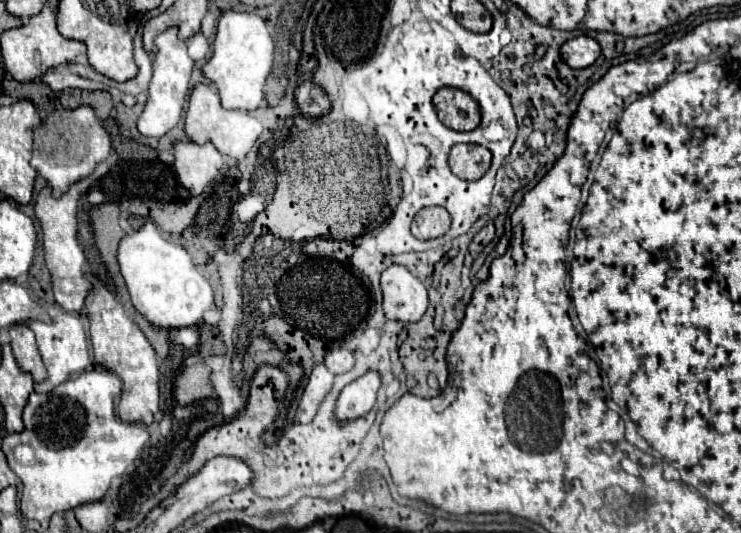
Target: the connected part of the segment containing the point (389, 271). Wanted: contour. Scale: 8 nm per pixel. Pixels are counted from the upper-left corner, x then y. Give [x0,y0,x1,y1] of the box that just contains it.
[380,264,428,322]

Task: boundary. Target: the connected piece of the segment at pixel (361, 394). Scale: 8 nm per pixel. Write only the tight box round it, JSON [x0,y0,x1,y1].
[336,370,380,418]

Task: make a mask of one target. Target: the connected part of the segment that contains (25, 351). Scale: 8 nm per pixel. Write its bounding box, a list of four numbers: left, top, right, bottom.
[10,324,46,382]

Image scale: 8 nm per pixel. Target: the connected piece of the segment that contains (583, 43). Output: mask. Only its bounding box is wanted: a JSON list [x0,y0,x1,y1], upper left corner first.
[562,36,600,68]

